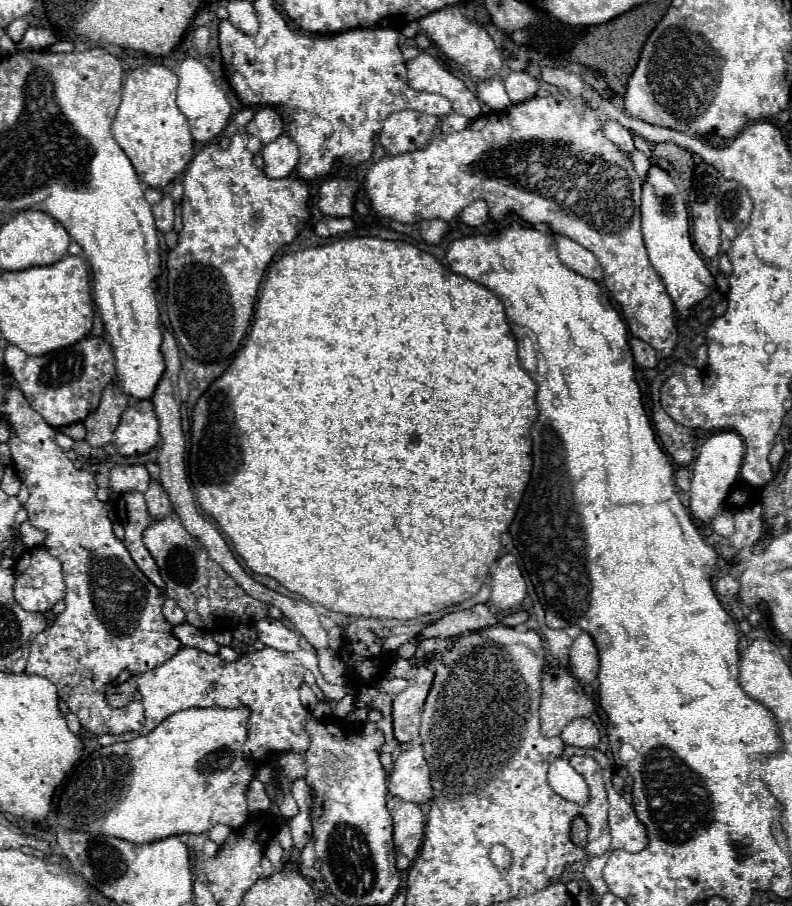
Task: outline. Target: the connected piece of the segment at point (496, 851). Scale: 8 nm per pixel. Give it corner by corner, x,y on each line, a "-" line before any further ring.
494,844
492,846
492,860
494,860
494,864
498,866
498,868
504,868
504,866
508,866
508,862
510,862
510,852
502,846
502,844

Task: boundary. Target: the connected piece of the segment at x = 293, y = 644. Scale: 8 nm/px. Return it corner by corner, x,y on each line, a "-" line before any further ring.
264,618
256,624
258,640
262,640
266,646
282,650
282,652
296,652
300,648
300,634
296,630
290,630
284,622

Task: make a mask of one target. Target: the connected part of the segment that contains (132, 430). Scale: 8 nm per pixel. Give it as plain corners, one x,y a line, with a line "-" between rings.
148,398
132,400
120,416
114,444
121,456
145,454
160,442
159,422

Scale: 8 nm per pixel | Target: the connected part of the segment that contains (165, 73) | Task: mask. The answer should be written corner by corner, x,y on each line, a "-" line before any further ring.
144,64
134,68
126,82
122,81
122,102
112,122
112,134
132,162
136,176
152,188
172,182
180,172
184,172
192,158
194,138
190,134
188,118
174,102
176,88
178,76
166,66

